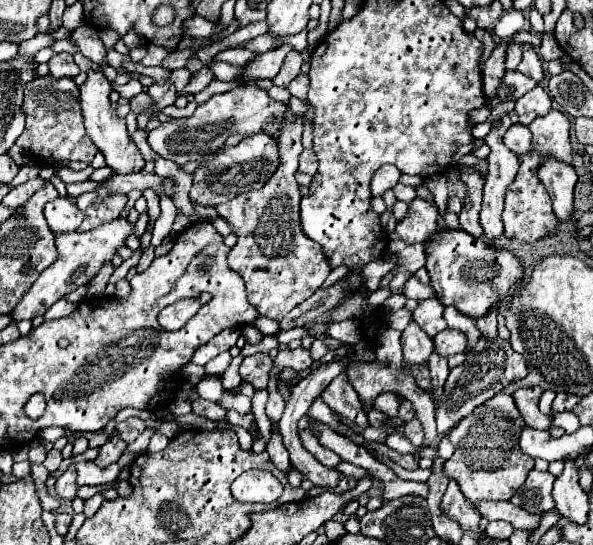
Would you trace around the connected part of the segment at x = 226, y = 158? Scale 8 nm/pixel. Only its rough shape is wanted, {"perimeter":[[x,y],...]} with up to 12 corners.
{"perimeter":[[266,133],[208,155],[190,201],[220,203],[262,189],[278,167]]}

